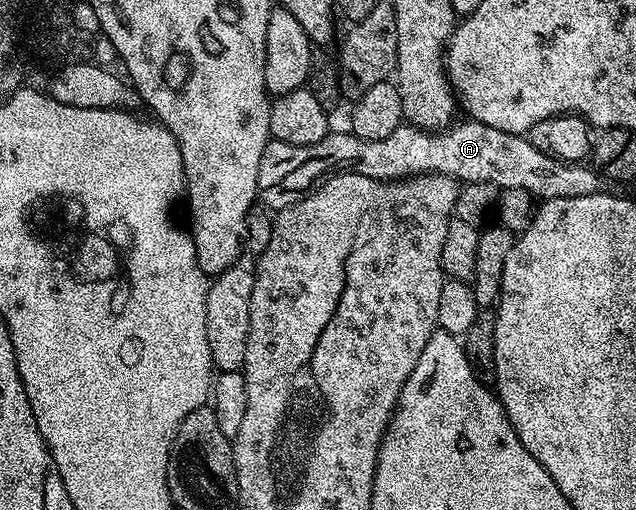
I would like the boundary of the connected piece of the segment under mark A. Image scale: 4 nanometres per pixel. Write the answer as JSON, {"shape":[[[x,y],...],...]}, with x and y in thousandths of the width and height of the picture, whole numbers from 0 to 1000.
{"shape":[[[736,231],[731,233],[731,243],[722,243],[722,239],[712,241],[703,255],[673,257],[665,251],[656,251],[640,239],[629,245],[626,255],[618,255],[607,271],[594,271],[593,275],[571,275],[561,267],[555,267],[552,257],[541,255],[541,259],[528,259],[528,255],[517,257],[516,265],[506,271],[505,276],[494,278],[491,284],[458,284],[456,278],[447,278],[432,273],[423,273],[418,294],[412,302],[412,318],[406,325],[406,365],[403,375],[406,378],[407,398],[415,406],[429,412],[439,412],[442,408],[453,406],[454,400],[467,398],[473,388],[484,382],[492,375],[511,349],[530,339],[530,337],[561,337],[571,345],[580,345],[590,353],[632,353],[637,345],[664,345],[670,337],[687,337],[697,345],[708,345],[719,357],[728,357],[730,361],[739,359],[774,359],[786,373],[796,369],[819,369],[827,373],[838,388],[847,388],[851,394],[876,392],[877,388],[915,388],[917,384],[934,384],[945,375],[943,361],[947,363],[947,347],[936,329],[926,325],[918,318],[888,318],[884,314],[873,314],[865,310],[858,302],[852,302],[852,294],[846,294],[838,286],[833,276],[822,265],[810,259],[797,259],[796,255],[777,255],[777,247],[769,243],[759,243],[750,235]]]}

